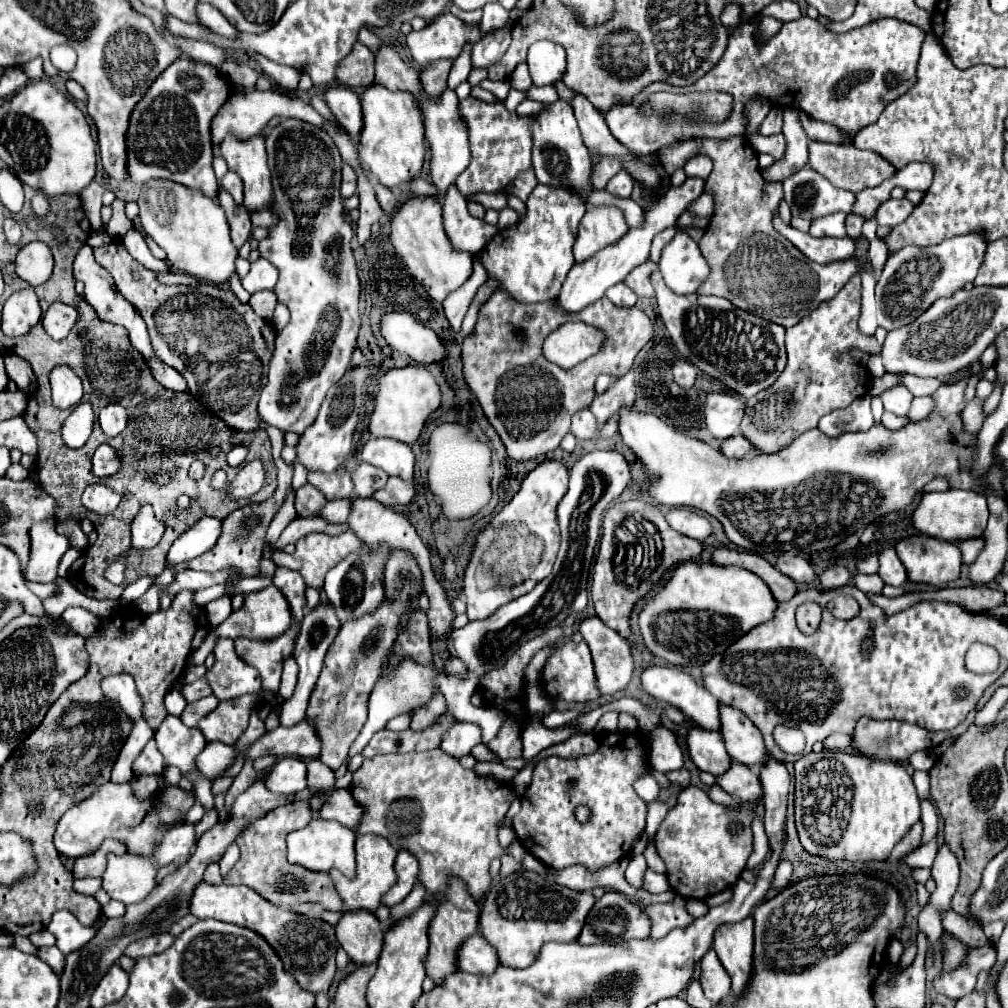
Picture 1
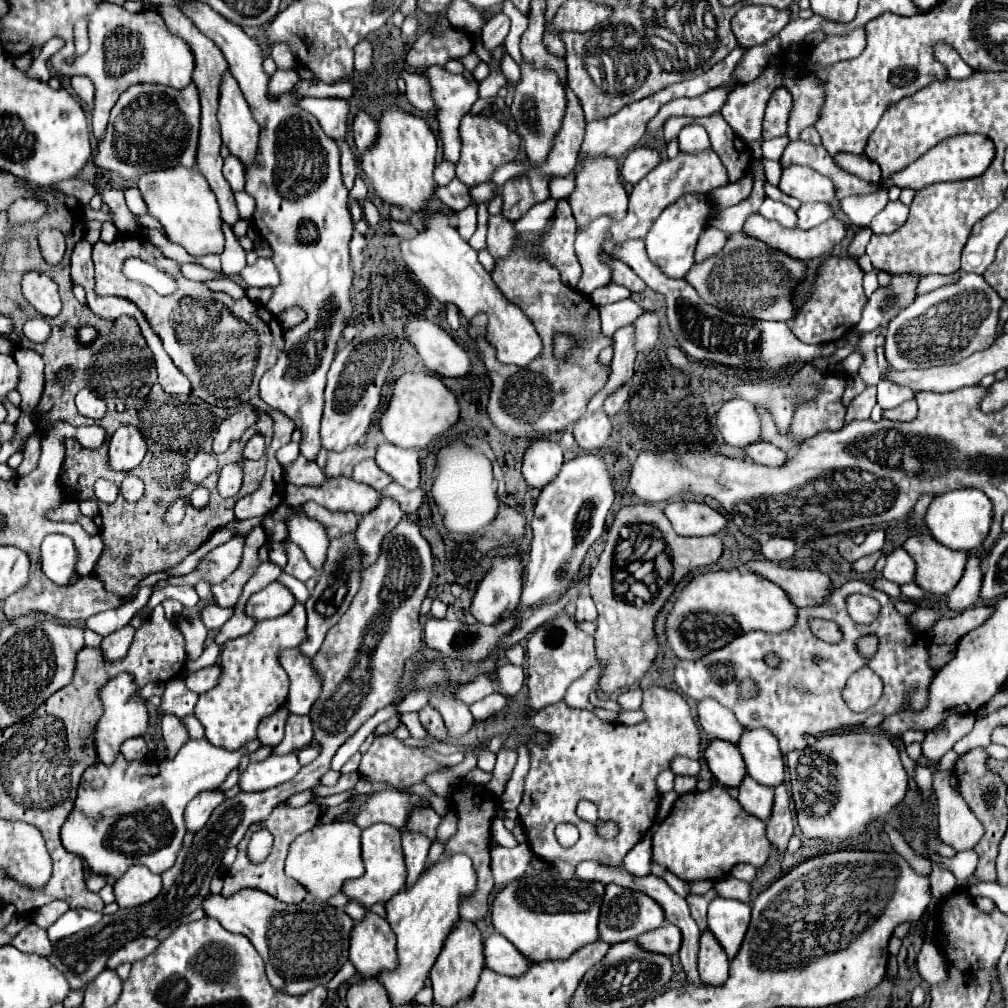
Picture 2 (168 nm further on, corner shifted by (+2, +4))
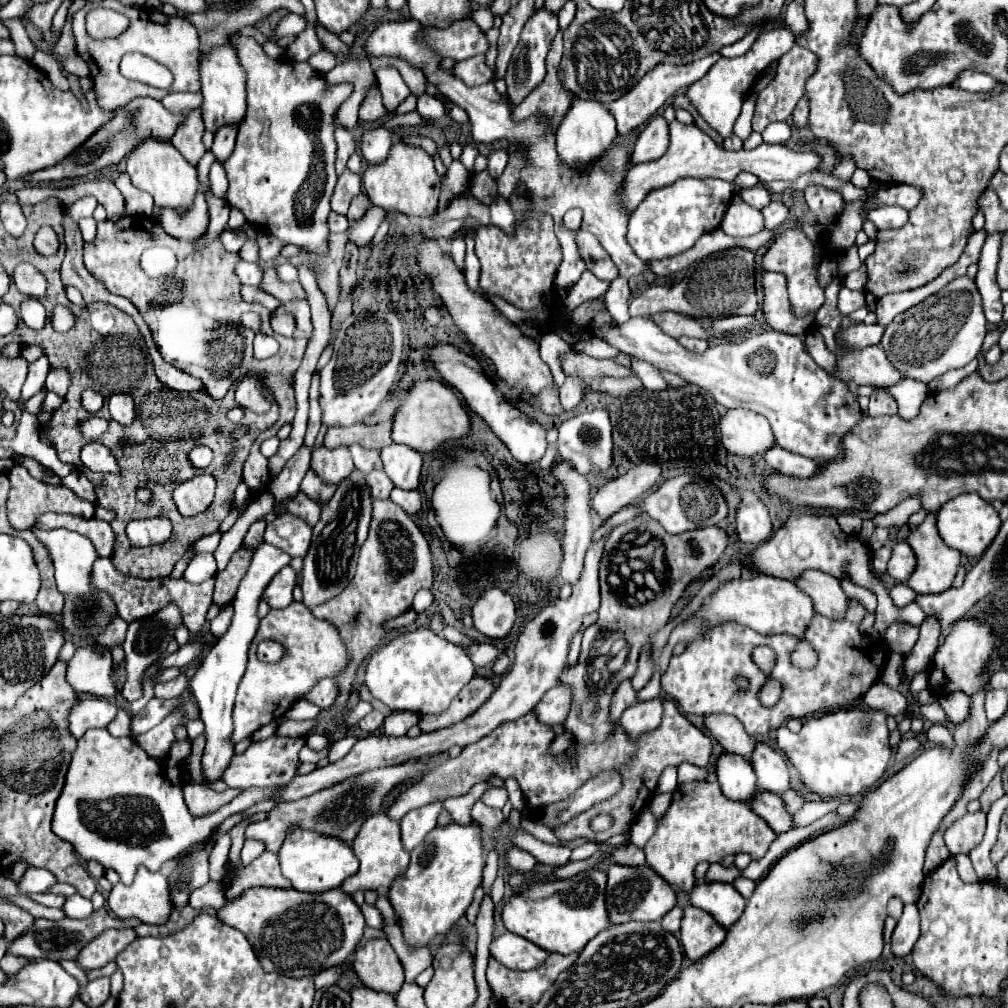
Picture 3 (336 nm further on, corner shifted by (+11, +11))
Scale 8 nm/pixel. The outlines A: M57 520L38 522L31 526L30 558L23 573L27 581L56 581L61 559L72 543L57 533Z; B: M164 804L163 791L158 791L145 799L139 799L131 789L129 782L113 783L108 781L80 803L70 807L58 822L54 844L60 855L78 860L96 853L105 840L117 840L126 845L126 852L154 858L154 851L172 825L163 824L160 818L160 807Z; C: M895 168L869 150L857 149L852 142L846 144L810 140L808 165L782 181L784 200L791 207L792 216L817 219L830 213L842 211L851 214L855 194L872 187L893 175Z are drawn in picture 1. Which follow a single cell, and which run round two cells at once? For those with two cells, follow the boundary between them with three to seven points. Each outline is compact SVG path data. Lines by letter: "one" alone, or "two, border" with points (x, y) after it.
A: one
B: one
C: two, border (808, 165), (835, 186), (850, 190), (854, 194)

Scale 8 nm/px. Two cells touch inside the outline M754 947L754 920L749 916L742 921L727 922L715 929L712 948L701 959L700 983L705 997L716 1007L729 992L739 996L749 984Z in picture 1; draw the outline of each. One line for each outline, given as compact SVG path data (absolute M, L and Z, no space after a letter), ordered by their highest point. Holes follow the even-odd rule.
M749 916L742 921L727 922L715 929L712 948L732 982L732 993L739 996L749 984L754 947L754 920Z
M710 948L701 959L700 983L705 997L717 1004L732 992L732 982L727 971L723 968L713 948Z

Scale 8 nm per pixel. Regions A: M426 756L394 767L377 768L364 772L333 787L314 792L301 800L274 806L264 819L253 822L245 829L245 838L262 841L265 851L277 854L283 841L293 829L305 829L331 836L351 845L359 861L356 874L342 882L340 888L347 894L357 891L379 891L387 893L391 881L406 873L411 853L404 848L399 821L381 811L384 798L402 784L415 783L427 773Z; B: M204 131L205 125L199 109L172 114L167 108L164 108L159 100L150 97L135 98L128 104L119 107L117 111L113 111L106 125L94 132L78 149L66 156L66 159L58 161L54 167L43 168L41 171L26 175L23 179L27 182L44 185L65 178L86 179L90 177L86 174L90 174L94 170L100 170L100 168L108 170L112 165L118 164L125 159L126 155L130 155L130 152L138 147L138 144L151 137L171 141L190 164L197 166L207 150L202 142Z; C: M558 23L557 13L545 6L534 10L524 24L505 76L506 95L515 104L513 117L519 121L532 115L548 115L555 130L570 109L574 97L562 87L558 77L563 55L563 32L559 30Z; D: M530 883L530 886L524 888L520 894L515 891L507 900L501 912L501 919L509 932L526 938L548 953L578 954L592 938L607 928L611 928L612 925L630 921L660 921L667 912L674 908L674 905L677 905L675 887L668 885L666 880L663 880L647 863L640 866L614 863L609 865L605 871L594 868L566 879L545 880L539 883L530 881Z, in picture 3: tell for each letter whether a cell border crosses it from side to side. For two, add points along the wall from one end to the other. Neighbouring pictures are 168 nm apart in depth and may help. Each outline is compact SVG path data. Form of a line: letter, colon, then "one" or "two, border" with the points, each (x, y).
A: two, border (380, 811), (370, 815), (365, 820), (351, 844)
B: two, border (191, 111), (179, 123), (171, 136), (171, 140)
C: two, border (559, 30), (553, 38), (544, 60), (545, 76), (532, 91), (515, 105)
D: two, border (606, 870), (605, 905), (612, 924)

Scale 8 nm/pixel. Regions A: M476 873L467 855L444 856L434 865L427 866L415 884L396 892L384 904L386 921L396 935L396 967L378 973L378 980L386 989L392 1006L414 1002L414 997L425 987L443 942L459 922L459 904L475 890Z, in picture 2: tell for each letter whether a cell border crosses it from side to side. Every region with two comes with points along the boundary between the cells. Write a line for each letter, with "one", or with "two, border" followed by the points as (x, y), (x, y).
A: one

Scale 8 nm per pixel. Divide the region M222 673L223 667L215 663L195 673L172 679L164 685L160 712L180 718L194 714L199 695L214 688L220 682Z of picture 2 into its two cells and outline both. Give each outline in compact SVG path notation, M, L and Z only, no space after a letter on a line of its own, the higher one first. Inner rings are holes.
M215 663L211 667L205 667L205 669L200 669L199 671L195 671L195 673L183 675L183 678L188 690L201 695L206 693L206 691L210 691L211 688L214 688L220 682L219 679L221 679L222 673L223 667Z
M183 676L172 679L164 685L160 712L174 714L183 718L185 715L194 714L195 704L199 695L188 690Z

